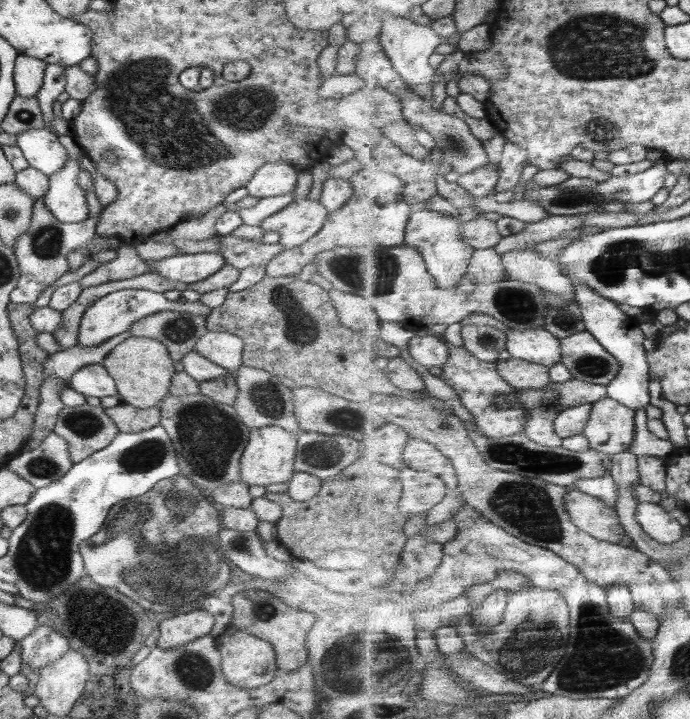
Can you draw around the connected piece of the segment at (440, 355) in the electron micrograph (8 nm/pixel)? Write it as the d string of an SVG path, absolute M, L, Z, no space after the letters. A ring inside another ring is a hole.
M418 335L410 340L406 349L406 354L411 360L416 360L426 368L444 368L451 355L449 344L438 335Z

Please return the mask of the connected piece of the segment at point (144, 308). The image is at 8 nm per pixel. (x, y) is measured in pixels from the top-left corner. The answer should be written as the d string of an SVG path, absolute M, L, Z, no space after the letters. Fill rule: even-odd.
M120 290L94 301L94 305L89 306L83 314L78 330L78 342L76 344L85 347L94 347L116 335L122 334L124 331L130 330L132 323L136 319L144 318L150 314L163 310L173 311L193 311L193 304L186 301L168 300L162 293L156 293L148 290Z

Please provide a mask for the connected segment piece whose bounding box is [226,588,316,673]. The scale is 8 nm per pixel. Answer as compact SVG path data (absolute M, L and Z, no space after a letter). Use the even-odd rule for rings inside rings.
M236 588L226 594L233 606L233 617L230 626L236 631L257 636L266 640L275 651L278 671L288 673L297 670L308 662L306 651L307 633L312 629L316 617L311 612L290 607L282 599L272 595L270 591L251 588ZM234 592L234 596L230 596Z

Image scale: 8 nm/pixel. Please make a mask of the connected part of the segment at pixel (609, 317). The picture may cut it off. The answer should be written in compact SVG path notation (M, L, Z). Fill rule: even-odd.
M572 280L575 287L575 298L584 309L584 320L587 329L598 337L598 340L620 360L622 371L614 382L608 385L610 397L630 408L640 410L652 403L651 396L651 366L649 363L649 352L644 348L646 336L640 328L637 317L632 317L622 309L621 304L603 296L598 290L584 283L584 281Z

